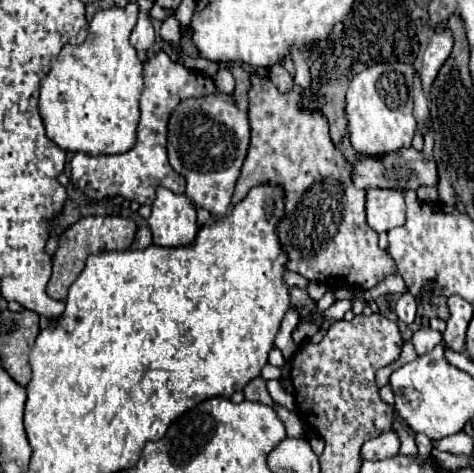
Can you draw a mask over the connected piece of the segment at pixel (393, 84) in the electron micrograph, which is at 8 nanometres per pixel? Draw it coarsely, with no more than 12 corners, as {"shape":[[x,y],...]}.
{"shape":[[377,63],[347,89],[351,145],[409,147],[413,67]]}

